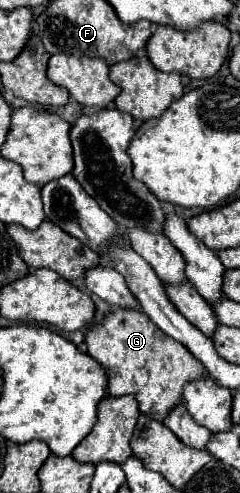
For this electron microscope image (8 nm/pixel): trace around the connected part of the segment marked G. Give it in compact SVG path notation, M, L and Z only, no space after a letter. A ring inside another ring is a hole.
M140 309L110 311L102 323L94 323L84 339L88 355L102 365L108 375L108 393L112 397L134 393L140 413L164 421L168 409L182 401L182 387L204 375L204 365L176 339L160 333Z

